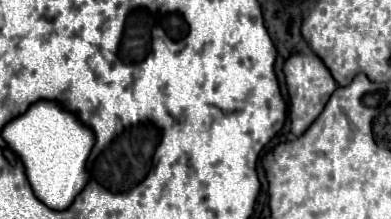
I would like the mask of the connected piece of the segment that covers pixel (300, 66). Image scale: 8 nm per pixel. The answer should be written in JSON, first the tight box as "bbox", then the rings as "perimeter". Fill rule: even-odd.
{"bbox":[283,54,337,136],"perimeter":[[[291,54],[283,64],[283,74],[285,74],[289,102],[291,102],[291,110],[289,110],[291,132],[295,136],[301,136],[311,126],[311,122],[321,114],[329,96],[337,88],[337,82],[329,74],[329,70],[321,62],[321,58],[317,58],[317,54]]]}

